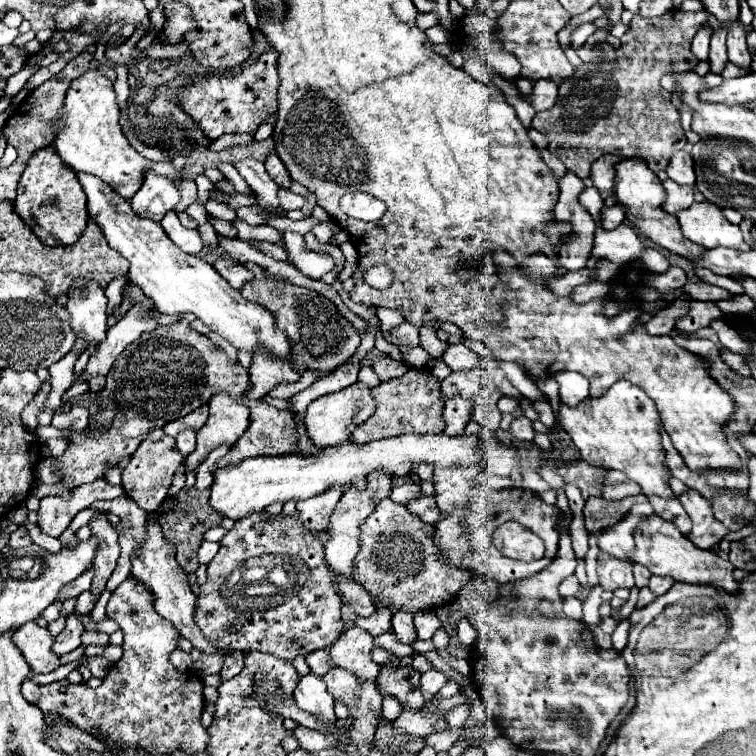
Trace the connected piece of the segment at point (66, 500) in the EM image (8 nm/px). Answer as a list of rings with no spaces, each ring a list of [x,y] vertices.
[[[100,478],[100,480],[94,480],[92,484],[84,484],[84,486],[70,490],[66,496],[46,496],[40,500],[40,508],[36,512],[38,526],[48,536],[58,538],[68,528],[72,518],[80,510],[88,508],[92,502],[114,500],[114,498],[124,496],[124,494],[126,492],[120,484],[112,486],[110,482]]]

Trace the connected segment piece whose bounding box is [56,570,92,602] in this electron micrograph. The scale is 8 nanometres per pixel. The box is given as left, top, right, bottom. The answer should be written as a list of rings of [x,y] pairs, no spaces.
[[[92,570],[84,572],[84,576],[76,578],[72,584],[66,584],[66,588],[60,590],[60,596],[58,596],[56,602],[64,602],[64,600],[68,600],[72,596],[80,596],[84,590],[90,588],[90,584],[92,584]]]

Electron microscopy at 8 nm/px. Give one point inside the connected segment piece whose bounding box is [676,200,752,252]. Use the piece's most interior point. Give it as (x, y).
(703, 223)

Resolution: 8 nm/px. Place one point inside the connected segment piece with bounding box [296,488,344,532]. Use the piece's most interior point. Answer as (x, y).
(315, 512)

